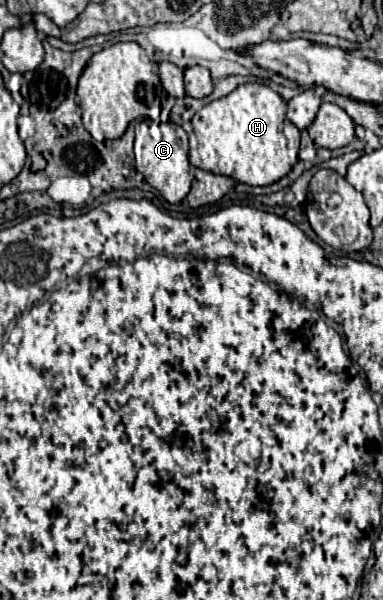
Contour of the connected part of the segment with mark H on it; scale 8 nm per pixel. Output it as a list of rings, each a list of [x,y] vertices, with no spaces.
[[[244,83],[238,85],[230,95],[216,99],[202,107],[182,128],[188,134],[189,161],[192,167],[232,177],[246,185],[272,185],[286,177],[292,167],[298,163],[300,147],[300,129],[286,117],[286,101],[262,83]]]

